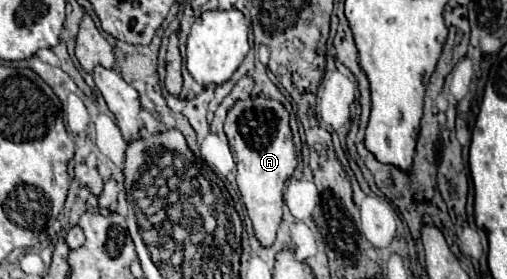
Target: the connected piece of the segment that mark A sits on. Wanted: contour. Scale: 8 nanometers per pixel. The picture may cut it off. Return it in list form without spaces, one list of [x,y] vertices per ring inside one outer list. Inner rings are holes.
[[[263,94],[237,100],[225,118],[225,134],[237,164],[237,186],[247,206],[255,236],[263,246],[271,246],[283,214],[283,186],[297,166],[293,134],[289,128],[289,112],[279,100]]]

